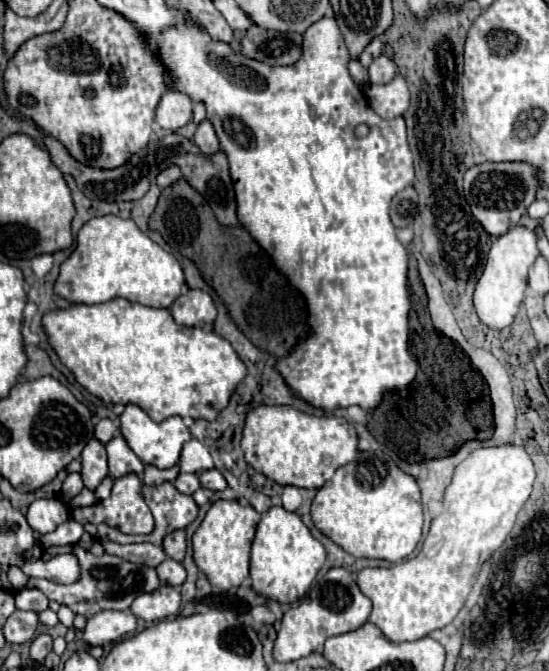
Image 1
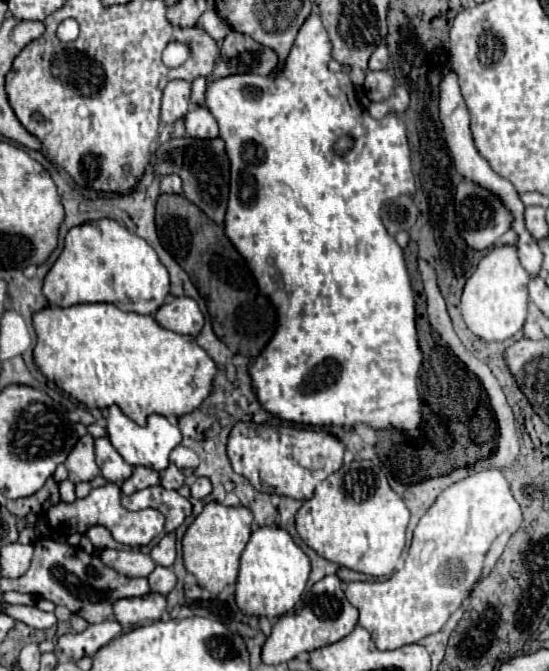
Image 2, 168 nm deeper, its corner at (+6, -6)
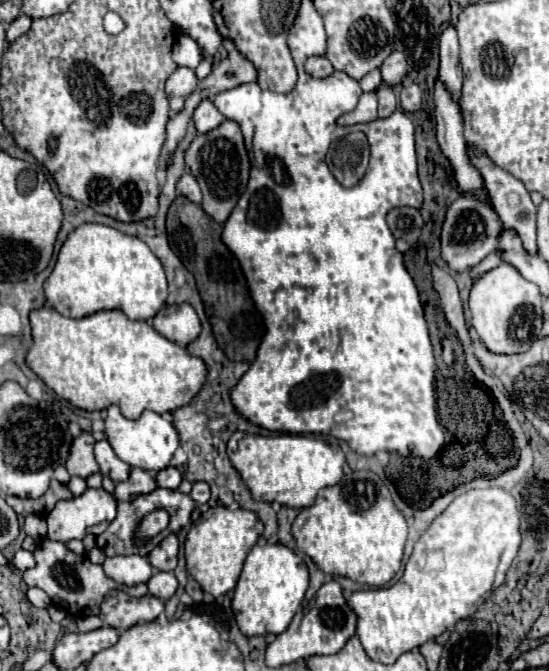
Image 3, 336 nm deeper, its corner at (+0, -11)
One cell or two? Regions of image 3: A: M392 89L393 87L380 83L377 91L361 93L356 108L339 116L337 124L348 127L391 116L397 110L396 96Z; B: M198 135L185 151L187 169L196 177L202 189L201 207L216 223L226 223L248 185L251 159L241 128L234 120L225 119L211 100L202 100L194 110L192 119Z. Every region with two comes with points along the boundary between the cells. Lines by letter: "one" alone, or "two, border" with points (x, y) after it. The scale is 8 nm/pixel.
A: two, border (377, 91), (376, 112), (378, 118)
B: two, border (224, 118), (218, 126), (203, 133), (198, 133)

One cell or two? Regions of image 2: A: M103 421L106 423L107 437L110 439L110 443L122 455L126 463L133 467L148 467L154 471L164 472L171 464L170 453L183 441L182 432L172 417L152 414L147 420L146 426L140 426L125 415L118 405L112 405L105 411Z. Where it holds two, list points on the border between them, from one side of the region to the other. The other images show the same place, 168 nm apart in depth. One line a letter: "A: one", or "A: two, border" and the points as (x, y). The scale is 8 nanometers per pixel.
A: one

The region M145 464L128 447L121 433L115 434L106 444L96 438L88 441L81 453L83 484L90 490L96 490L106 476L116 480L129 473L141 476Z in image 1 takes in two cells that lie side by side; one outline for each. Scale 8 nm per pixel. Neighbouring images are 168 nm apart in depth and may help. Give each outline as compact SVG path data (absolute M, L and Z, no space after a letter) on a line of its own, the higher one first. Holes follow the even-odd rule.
M121 433L115 434L105 444L105 449L107 453L108 476L112 477L112 480L129 473L135 473L136 476L140 477L141 473L144 472L145 464L128 447Z
M96 438L88 441L81 453L81 470L83 484L90 490L96 490L102 480L108 476L107 453L105 444Z

